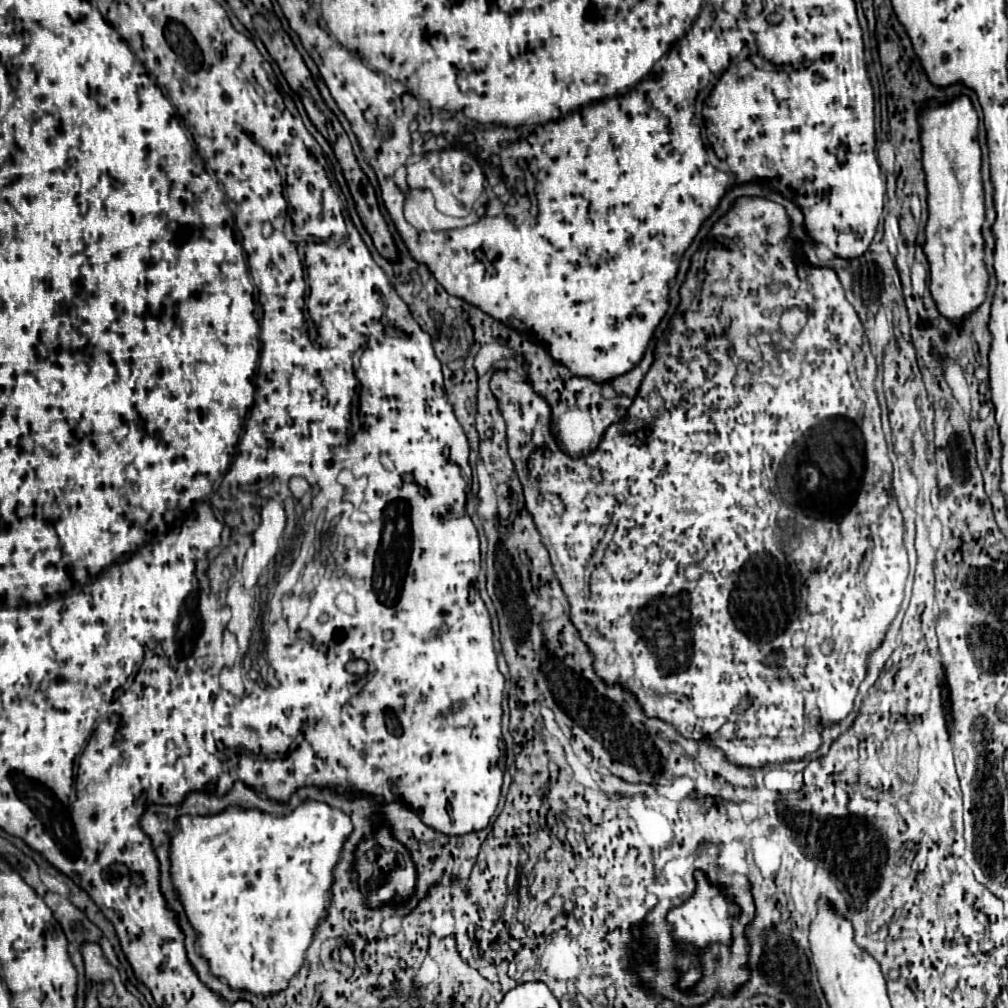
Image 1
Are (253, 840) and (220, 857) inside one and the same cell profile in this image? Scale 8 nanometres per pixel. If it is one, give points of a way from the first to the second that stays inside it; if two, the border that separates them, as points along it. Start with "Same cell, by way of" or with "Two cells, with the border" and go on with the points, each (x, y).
Same cell, by way of (236, 852)

